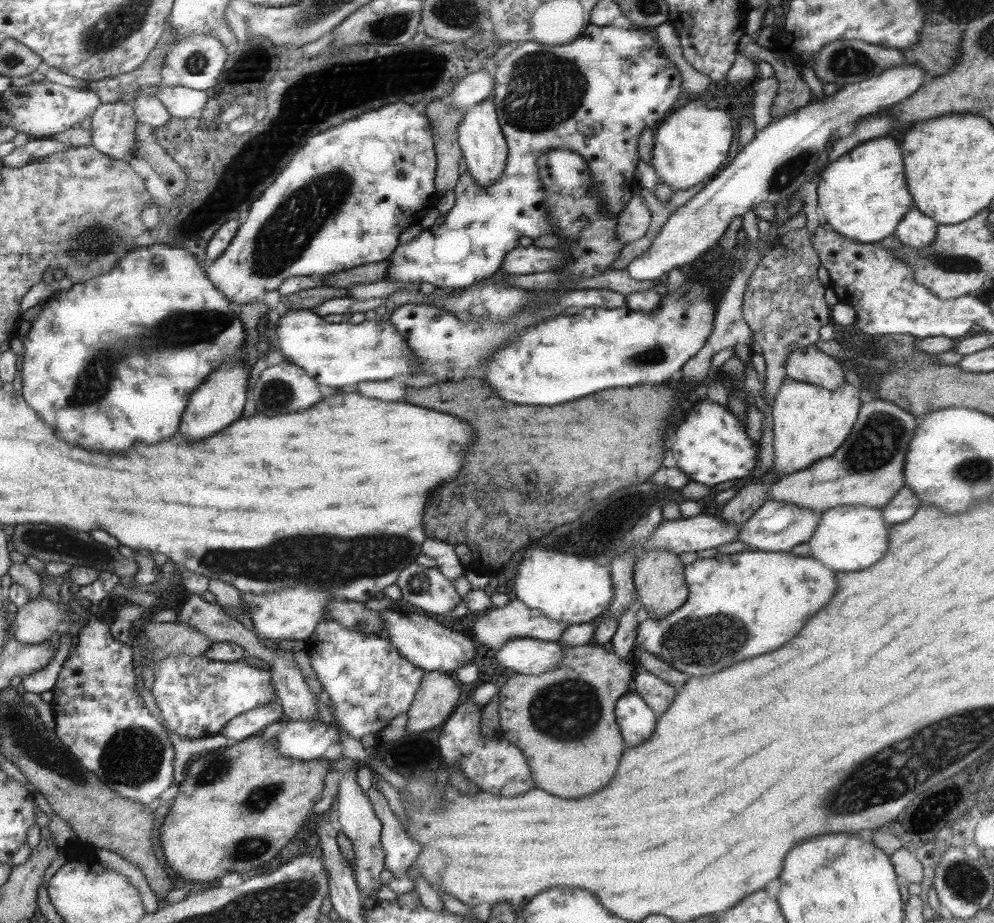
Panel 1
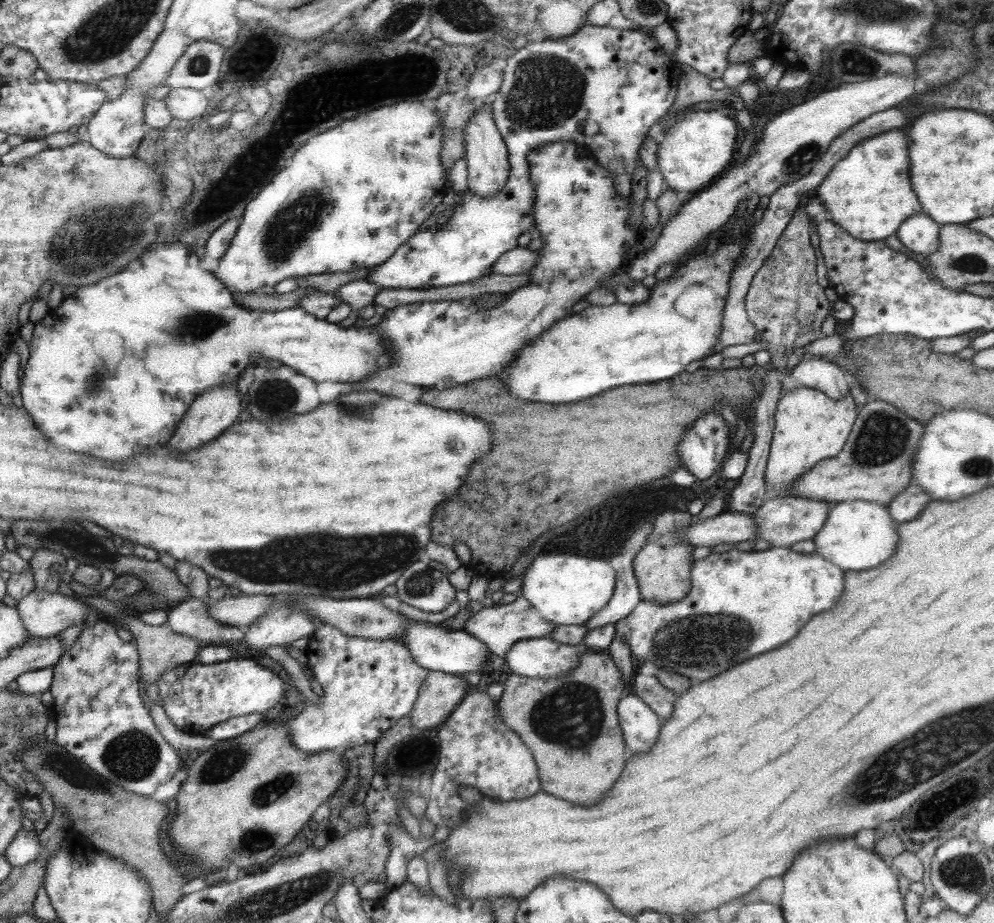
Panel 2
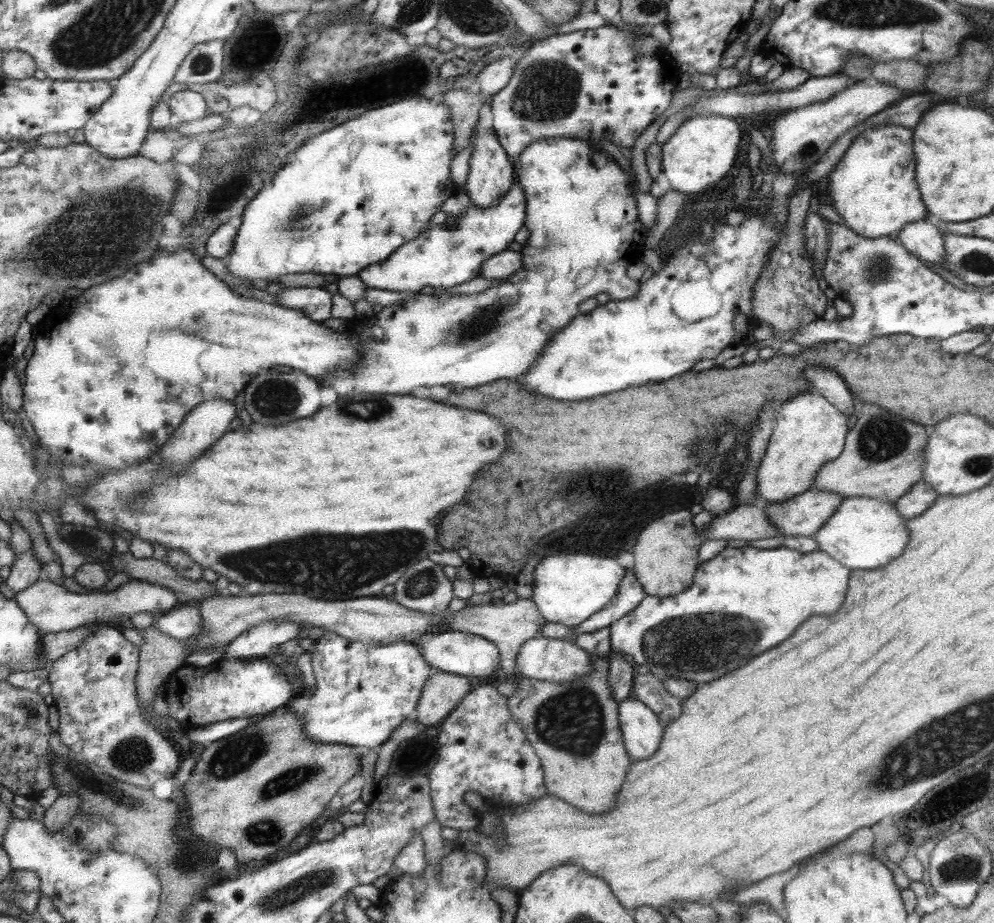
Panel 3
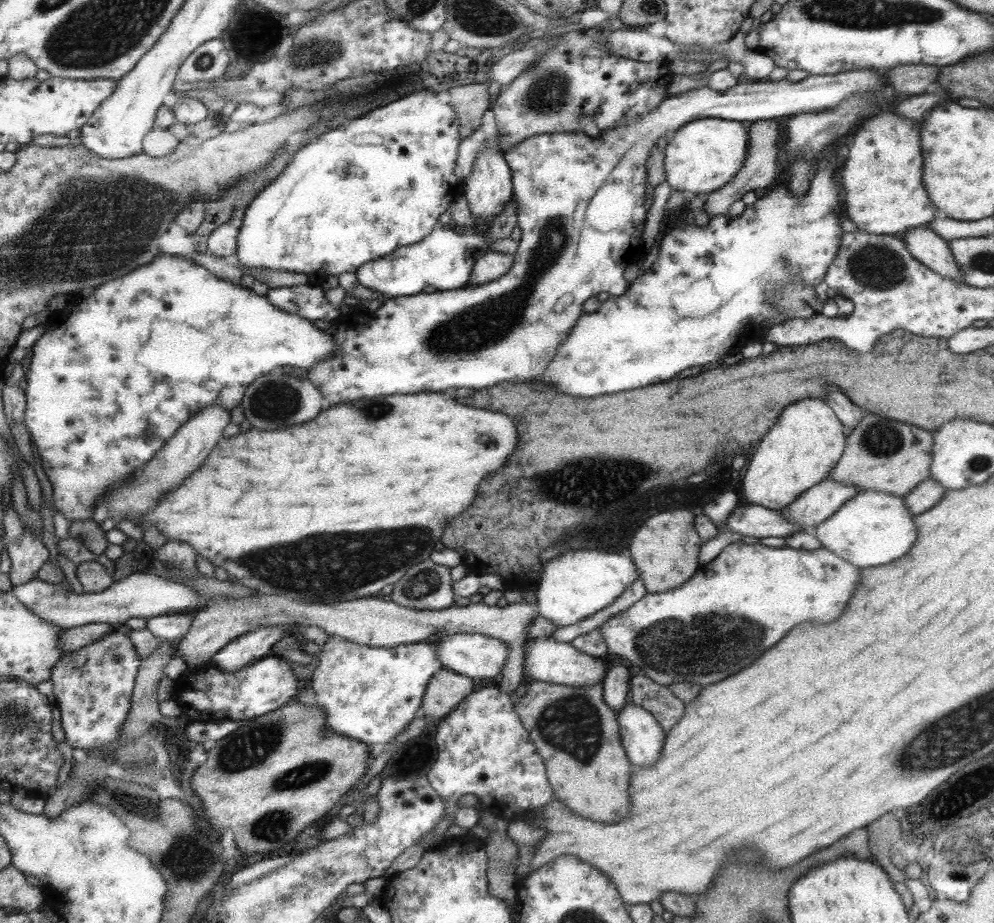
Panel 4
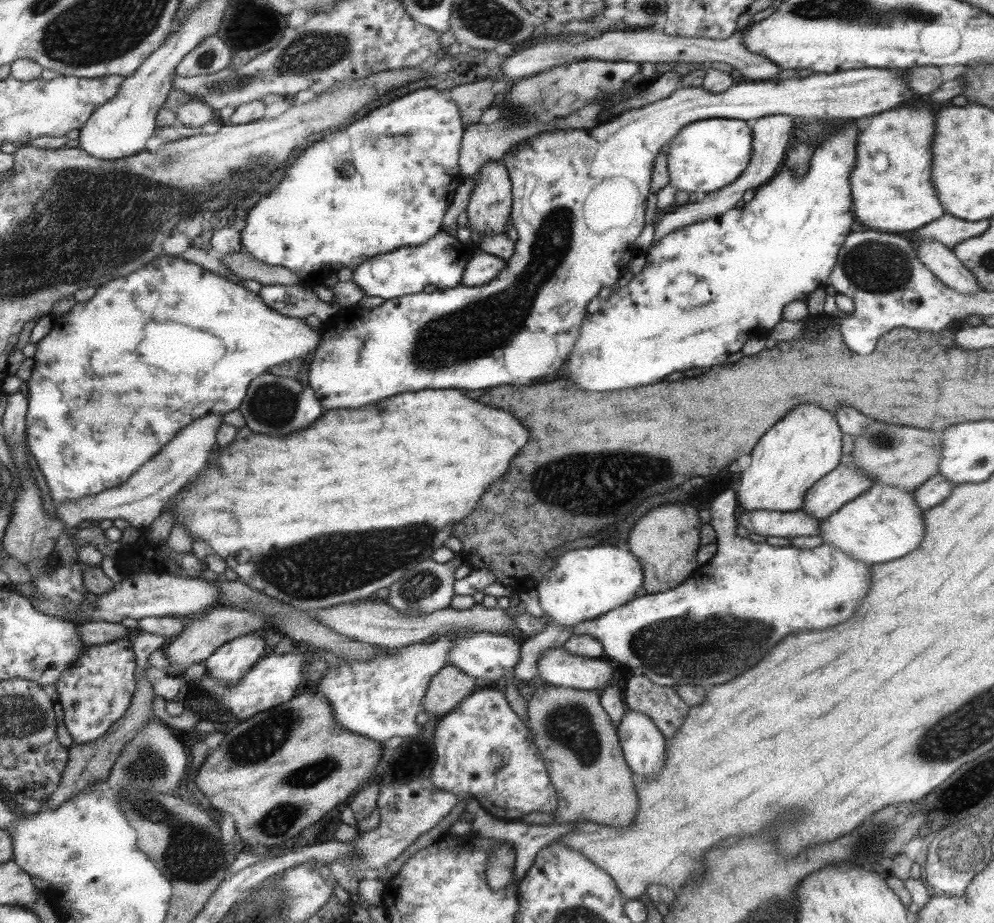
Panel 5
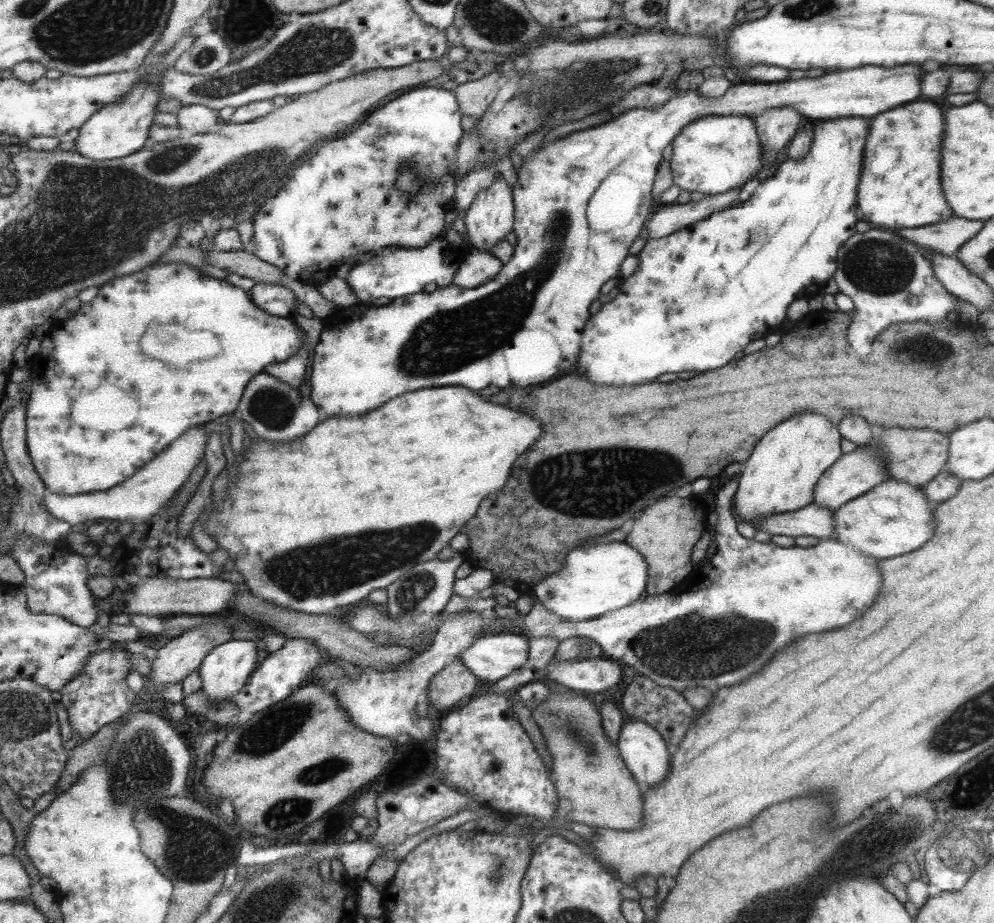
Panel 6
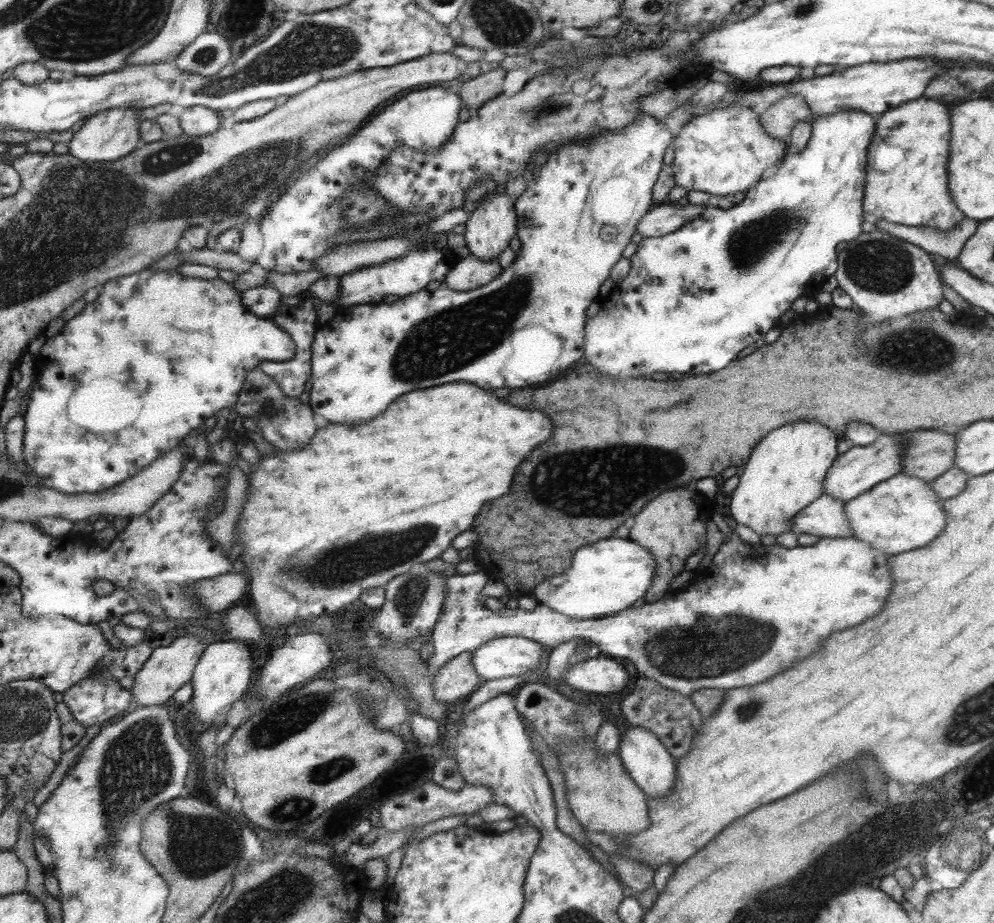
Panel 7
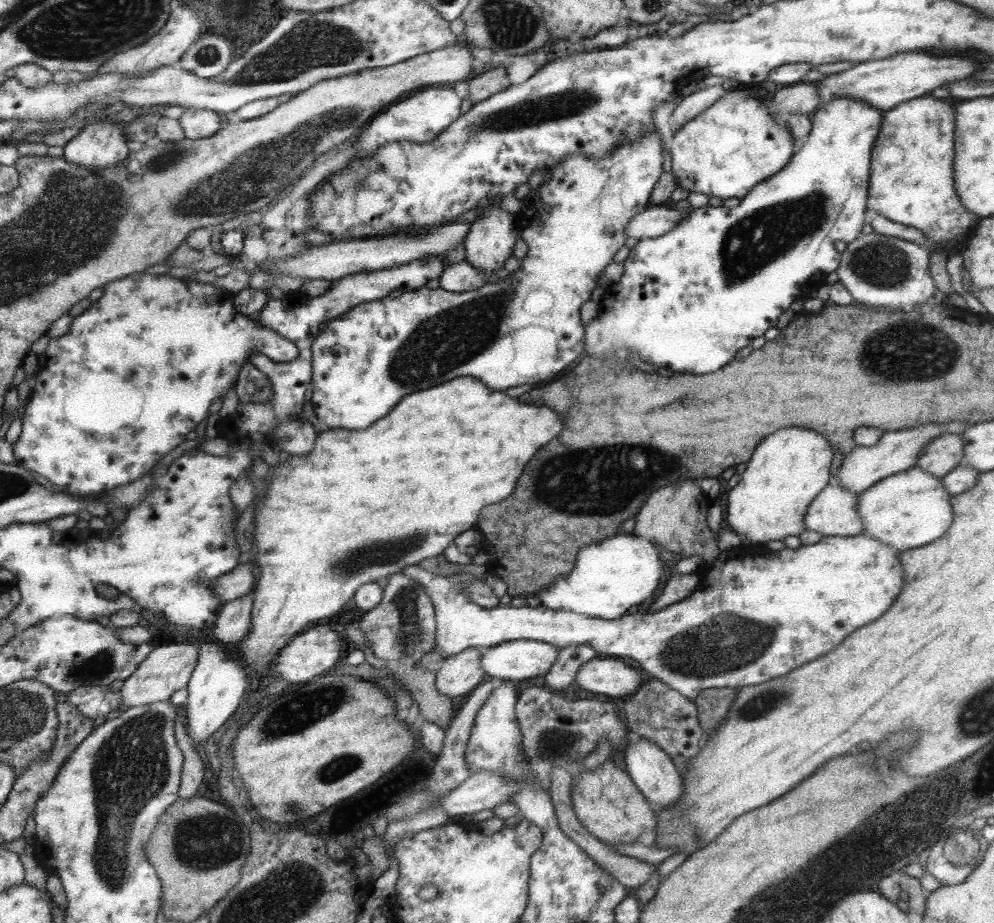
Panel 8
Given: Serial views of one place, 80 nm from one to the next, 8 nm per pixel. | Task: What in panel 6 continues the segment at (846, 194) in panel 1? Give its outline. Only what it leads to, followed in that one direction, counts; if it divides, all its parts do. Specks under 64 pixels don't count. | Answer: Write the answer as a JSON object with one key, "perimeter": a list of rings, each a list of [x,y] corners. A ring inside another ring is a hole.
{"perimeter":[[[913,101],[877,114],[868,125],[864,160],[857,185],[857,211],[872,228],[916,229],[953,217],[939,182],[943,112],[938,105]]]}

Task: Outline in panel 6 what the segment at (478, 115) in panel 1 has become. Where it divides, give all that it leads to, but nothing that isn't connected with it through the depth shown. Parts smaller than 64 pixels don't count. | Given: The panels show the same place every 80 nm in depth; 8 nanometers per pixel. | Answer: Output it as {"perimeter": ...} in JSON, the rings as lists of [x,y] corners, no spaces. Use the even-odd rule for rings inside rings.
{"perimeter":[[[497,169],[494,181],[477,193],[477,196],[462,215],[465,232],[472,250],[489,252],[498,242],[512,230],[515,220],[515,204],[512,202],[512,189],[509,187],[510,178],[507,171]]]}

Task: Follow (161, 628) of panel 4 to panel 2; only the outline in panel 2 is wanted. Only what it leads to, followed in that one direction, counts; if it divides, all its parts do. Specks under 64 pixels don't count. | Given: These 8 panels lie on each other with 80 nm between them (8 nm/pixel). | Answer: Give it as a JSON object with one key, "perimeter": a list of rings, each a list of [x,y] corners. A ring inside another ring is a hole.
{"perimeter":[[[194,597],[185,602],[171,604],[165,623],[177,634],[190,636],[207,645],[217,642],[227,644],[229,640],[243,642],[246,635],[245,629],[227,626],[213,618],[205,602]]]}

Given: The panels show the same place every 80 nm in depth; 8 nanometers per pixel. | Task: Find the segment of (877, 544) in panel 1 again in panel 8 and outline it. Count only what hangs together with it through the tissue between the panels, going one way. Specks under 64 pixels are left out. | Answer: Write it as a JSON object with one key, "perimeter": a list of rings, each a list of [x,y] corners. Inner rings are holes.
{"perimeter":[[[913,467],[865,489],[856,497],[856,511],[863,534],[904,551],[928,545],[948,533],[953,517],[950,498],[940,478]]]}

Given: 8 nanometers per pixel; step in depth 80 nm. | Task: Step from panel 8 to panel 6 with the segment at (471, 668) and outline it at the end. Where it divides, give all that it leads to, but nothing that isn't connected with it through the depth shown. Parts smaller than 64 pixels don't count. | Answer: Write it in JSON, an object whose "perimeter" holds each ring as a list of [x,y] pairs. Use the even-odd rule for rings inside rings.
{"perimeter":[[[456,659],[445,665],[435,677],[428,680],[427,706],[439,715],[458,707],[477,686],[477,677],[461,662]]]}

